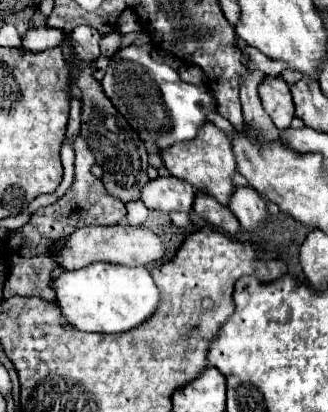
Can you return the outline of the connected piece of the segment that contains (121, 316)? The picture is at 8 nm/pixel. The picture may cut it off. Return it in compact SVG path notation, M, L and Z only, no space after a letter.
M90 263L78 271L66 271L52 281L62 323L88 333L122 333L146 321L158 307L160 291L146 267L126 267L112 263Z

